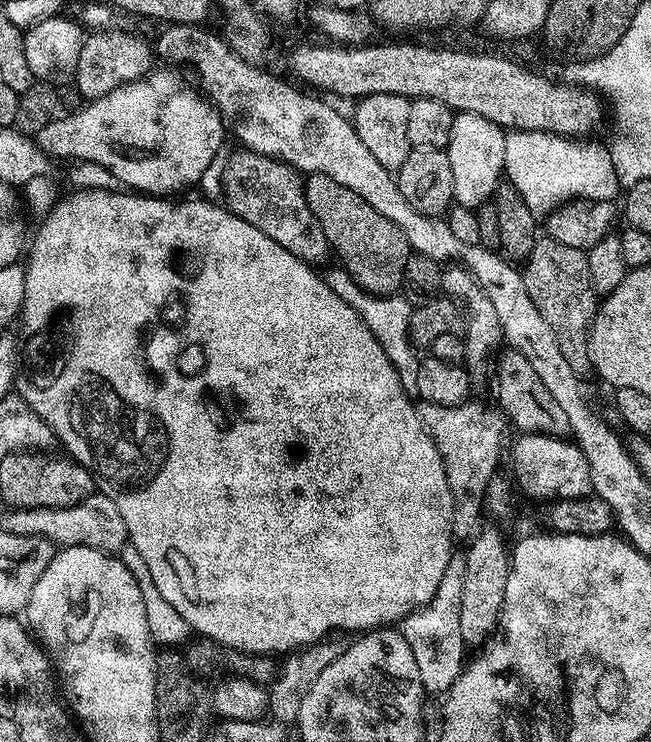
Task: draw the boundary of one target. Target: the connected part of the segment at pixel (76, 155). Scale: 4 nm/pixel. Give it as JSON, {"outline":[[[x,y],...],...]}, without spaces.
{"outline":[[[153,70],[133,84],[124,84],[98,100],[85,103],[85,108],[69,116],[52,120],[36,132],[35,147],[53,161],[97,163],[110,170],[121,185],[138,194],[168,198],[173,195],[171,192],[180,192],[191,184],[199,185],[214,156],[225,147],[226,125],[219,112],[193,85],[192,89],[182,77],[172,73],[175,71],[164,71],[168,72]]]}

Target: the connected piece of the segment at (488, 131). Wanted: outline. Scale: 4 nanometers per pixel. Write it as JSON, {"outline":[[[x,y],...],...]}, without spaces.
{"outline":[[[457,112],[453,115],[446,151],[450,158],[450,171],[454,173],[452,198],[459,207],[475,210],[495,197],[504,174],[505,135],[505,129],[490,122],[490,118],[482,118],[482,114]]]}

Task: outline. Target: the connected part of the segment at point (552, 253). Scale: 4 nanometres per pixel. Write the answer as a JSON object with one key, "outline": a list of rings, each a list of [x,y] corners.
{"outline":[[[547,238],[537,239],[534,250],[522,268],[526,290],[538,306],[542,318],[554,330],[558,346],[566,362],[577,374],[589,371],[588,362],[588,327],[598,307],[598,293],[590,282],[590,262],[587,251],[574,246],[562,246],[562,242]]]}

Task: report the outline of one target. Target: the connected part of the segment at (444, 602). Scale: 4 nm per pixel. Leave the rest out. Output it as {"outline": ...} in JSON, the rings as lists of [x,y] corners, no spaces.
{"outline":[[[453,555],[450,566],[446,566],[446,574],[442,582],[438,582],[438,590],[427,607],[405,617],[402,631],[406,642],[414,654],[414,662],[418,662],[418,678],[422,682],[425,693],[447,693],[450,686],[458,678],[466,663],[466,645],[462,638],[462,578],[464,577],[463,555]]]}

